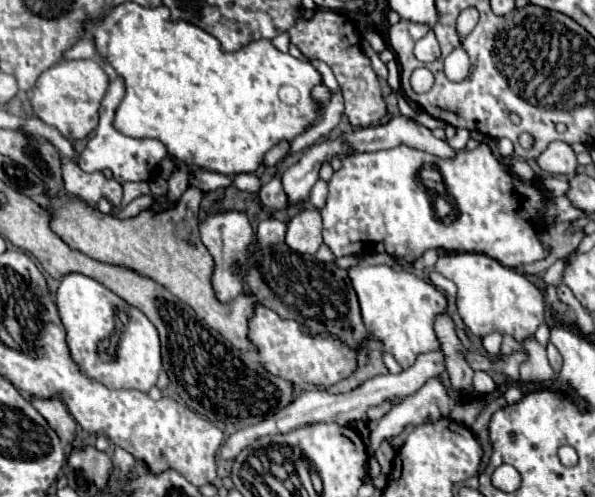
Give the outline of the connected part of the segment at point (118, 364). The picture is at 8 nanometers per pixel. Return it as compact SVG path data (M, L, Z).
M84 274L60 280L56 304L68 332L68 346L82 370L106 388L136 388L148 392L160 374L160 338L154 324L134 306Z

